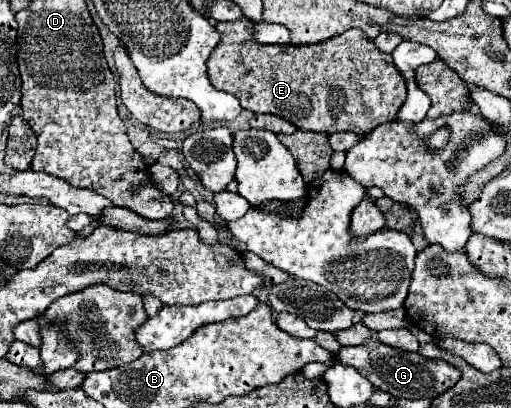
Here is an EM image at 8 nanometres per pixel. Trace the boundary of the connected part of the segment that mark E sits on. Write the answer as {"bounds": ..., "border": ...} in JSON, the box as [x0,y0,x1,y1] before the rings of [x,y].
{"bounds":[208,20,406,136],"border":[[[248,20],[218,22],[216,30],[220,32],[220,46],[212,52],[208,62],[208,76],[212,86],[234,94],[242,108],[256,114],[276,114],[292,122],[298,130],[324,134],[354,132],[364,136],[378,124],[394,120],[406,100],[406,84],[394,66],[392,56],[380,52],[374,42],[358,28],[350,28],[344,34],[310,46],[258,46],[254,38],[250,38]]]}

